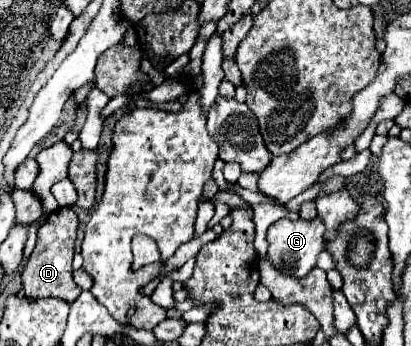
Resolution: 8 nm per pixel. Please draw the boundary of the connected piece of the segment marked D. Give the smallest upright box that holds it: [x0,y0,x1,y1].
[22,208,82,302]

